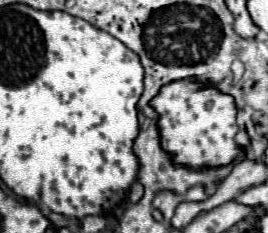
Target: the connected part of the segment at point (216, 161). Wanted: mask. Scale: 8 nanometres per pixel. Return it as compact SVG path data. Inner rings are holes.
M191 78L169 82L161 86L159 94L149 102L157 110L157 128L161 134L161 146L177 162L177 166L189 166L193 170L227 166L245 156L241 144L237 144L237 106L231 94L201 84Z

